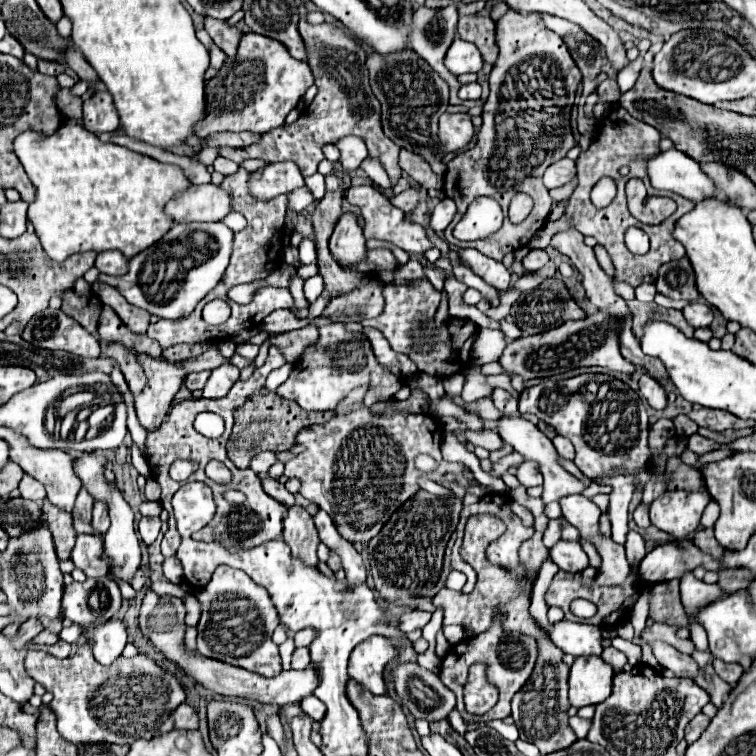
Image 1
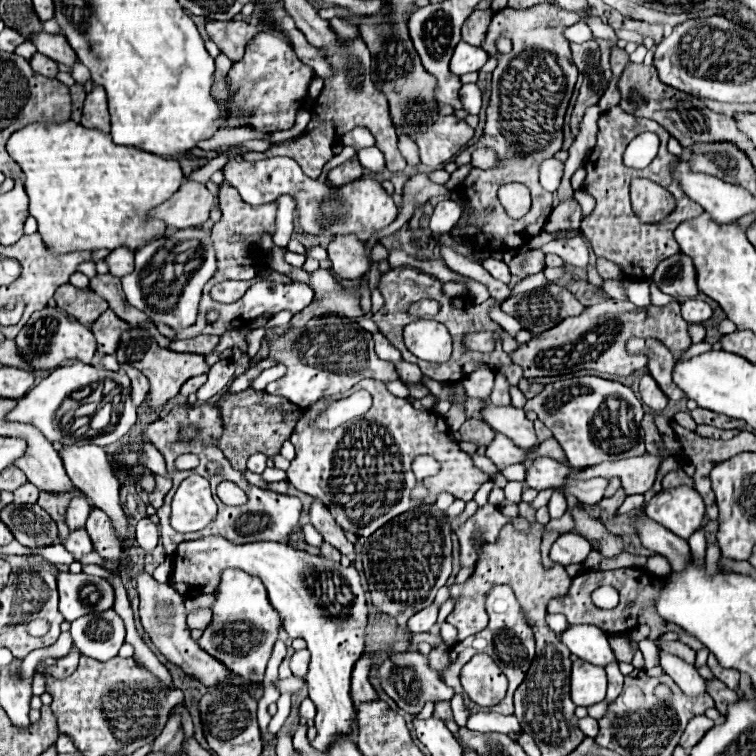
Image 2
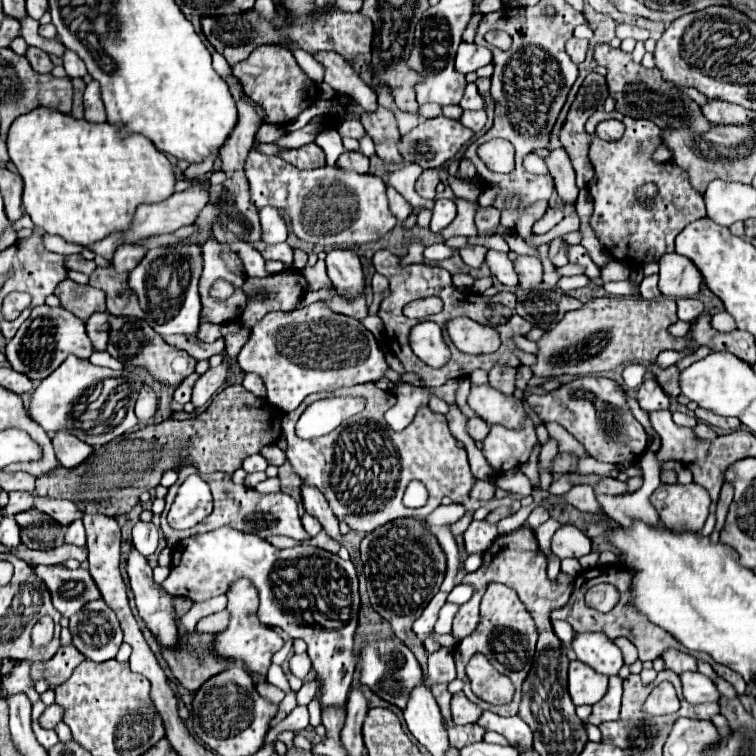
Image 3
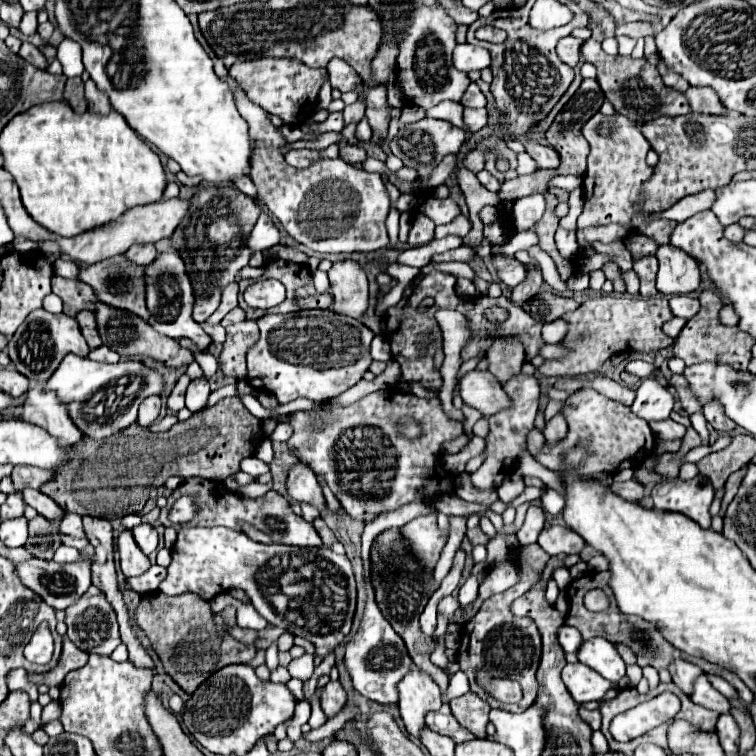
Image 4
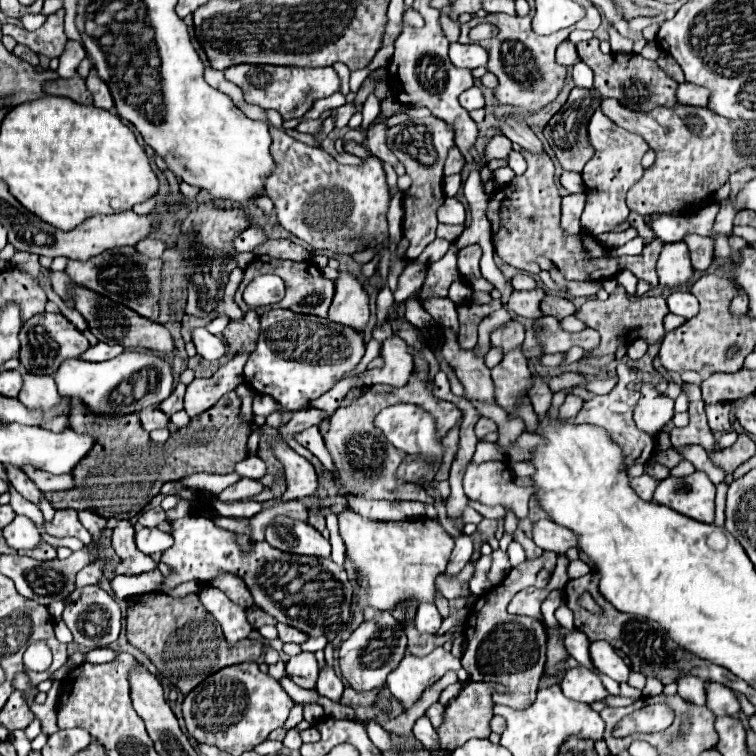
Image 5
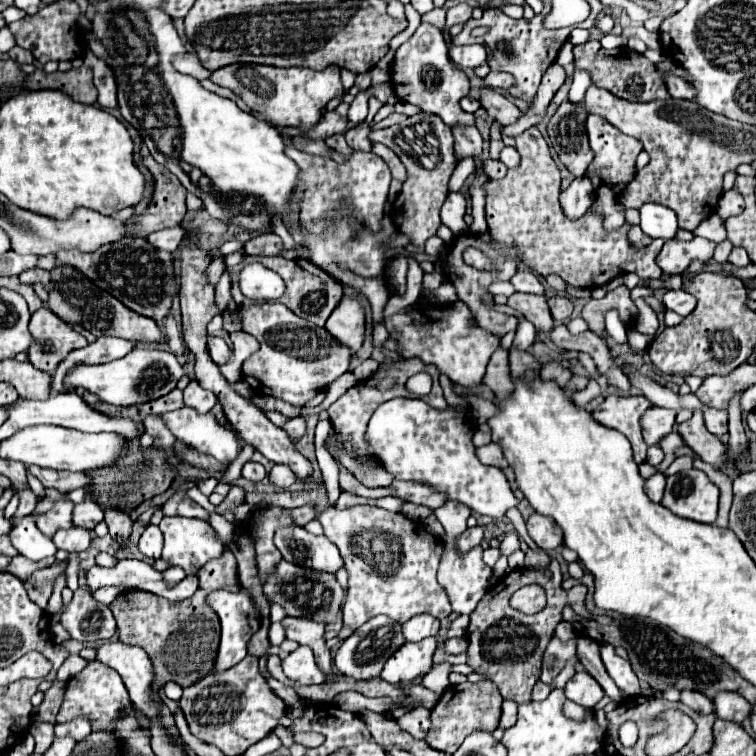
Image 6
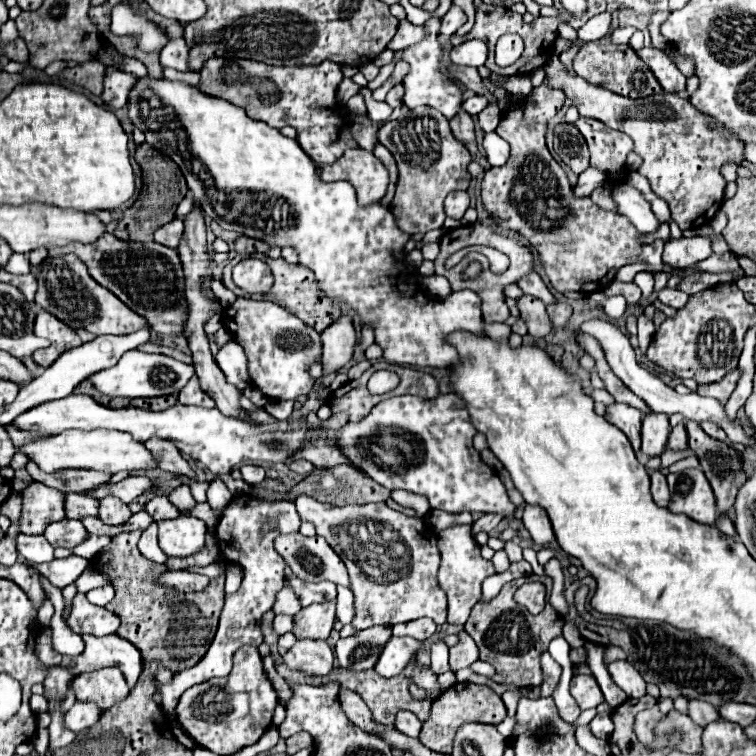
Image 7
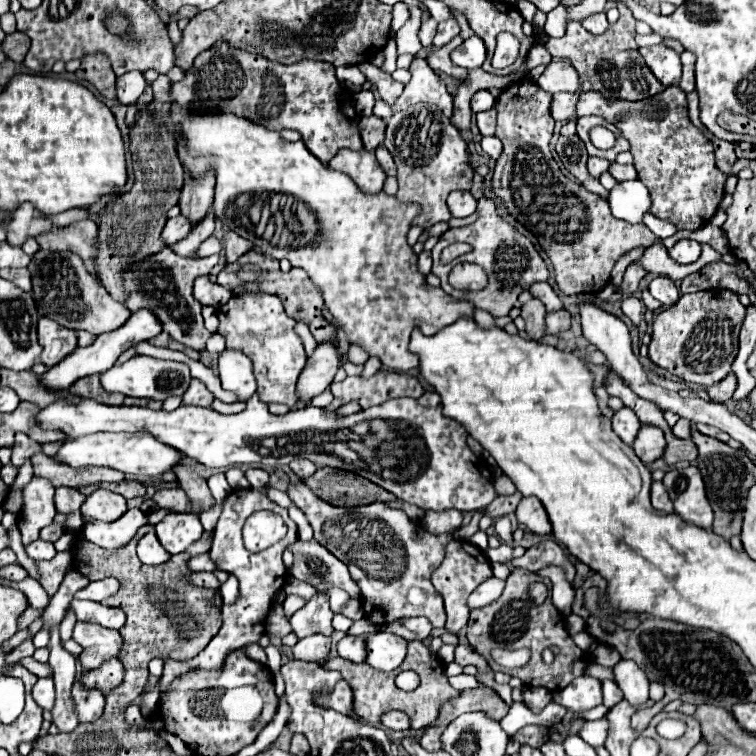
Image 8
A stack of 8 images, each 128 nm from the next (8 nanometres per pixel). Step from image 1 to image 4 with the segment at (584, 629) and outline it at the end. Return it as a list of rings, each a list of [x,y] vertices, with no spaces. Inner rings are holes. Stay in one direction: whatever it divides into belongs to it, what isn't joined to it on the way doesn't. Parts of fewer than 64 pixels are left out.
[[[602,636],[584,640],[578,650],[578,660],[614,684],[626,676],[626,664],[620,658],[616,646],[606,642]]]

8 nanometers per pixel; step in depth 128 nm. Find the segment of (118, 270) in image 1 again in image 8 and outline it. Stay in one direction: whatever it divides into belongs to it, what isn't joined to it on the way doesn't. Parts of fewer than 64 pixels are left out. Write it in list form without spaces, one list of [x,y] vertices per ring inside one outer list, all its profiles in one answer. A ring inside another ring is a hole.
[[[176,216],[170,218],[162,230],[162,240],[166,242],[166,246],[172,246],[174,242],[180,242],[182,238],[186,238],[186,234],[190,232],[190,222],[184,216]]]

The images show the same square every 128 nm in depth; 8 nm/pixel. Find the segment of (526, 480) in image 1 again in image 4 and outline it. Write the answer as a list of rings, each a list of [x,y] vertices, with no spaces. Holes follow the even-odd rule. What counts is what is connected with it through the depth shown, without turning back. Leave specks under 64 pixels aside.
[[[556,414],[548,424],[546,424],[546,430],[544,430],[544,436],[546,436],[546,442],[550,444],[550,446],[554,446],[554,444],[558,444],[564,436],[566,436],[566,432],[568,432],[568,428],[566,428],[566,422],[564,422],[564,416],[560,416],[560,414]],[[565,567],[557,568],[554,571],[553,578],[560,590],[566,589],[572,581],[569,570]]]

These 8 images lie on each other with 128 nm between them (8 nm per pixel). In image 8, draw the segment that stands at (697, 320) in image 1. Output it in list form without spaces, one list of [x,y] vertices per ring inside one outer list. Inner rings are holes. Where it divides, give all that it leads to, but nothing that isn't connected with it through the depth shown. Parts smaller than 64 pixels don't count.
[[[654,278],[648,286],[650,294],[660,300],[664,306],[674,306],[674,302],[678,302],[680,298],[680,290],[674,286],[674,282],[670,278]]]

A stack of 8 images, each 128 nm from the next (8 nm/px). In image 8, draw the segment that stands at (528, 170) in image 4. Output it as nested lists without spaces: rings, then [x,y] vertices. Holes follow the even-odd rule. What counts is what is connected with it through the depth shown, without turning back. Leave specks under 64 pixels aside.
[[[484,136],[482,138],[482,150],[492,158],[498,160],[502,154],[502,142],[496,136]]]

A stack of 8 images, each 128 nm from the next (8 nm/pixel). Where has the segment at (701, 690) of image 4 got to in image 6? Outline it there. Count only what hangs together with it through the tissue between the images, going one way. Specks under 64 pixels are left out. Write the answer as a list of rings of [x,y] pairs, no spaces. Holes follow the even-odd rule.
[[[718,694],[718,698],[714,698],[714,712],[722,720],[742,722],[752,712],[752,705],[738,698],[738,694]]]

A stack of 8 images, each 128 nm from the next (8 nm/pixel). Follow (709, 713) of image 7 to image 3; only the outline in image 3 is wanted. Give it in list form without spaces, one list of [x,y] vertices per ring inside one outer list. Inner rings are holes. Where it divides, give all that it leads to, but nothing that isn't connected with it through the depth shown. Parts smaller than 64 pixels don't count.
[[[664,650],[662,654],[662,660],[666,662],[666,668],[680,674],[680,672],[694,672],[696,670],[696,658],[690,656],[690,654],[684,654],[684,652],[678,652],[678,650]]]

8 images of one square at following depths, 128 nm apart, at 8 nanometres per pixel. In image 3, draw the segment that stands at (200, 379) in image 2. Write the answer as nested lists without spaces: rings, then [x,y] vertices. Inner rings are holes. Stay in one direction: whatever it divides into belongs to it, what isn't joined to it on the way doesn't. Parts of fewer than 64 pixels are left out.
[[[190,374],[188,378],[184,378],[184,382],[174,390],[174,400],[176,402],[180,402],[180,404],[186,404],[186,402],[190,402],[190,394],[192,394],[192,386],[194,386],[194,382],[200,378],[200,374]]]

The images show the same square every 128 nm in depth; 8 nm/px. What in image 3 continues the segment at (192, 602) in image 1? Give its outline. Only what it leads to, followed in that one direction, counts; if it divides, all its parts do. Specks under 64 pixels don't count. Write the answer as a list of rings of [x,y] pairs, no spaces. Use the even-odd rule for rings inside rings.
[[[222,610],[222,612],[216,612],[216,614],[210,614],[210,616],[202,618],[202,620],[198,622],[196,630],[198,630],[200,634],[206,634],[206,632],[208,632],[208,634],[216,634],[216,632],[222,632],[222,630],[226,628],[228,620],[230,620],[230,614],[228,614],[226,610]]]

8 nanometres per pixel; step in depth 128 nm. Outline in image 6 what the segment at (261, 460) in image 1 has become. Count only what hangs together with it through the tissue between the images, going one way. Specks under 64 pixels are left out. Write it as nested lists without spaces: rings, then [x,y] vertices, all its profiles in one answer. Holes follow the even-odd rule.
[[[246,462],[244,468],[242,468],[242,478],[246,478],[246,480],[260,482],[264,476],[266,476],[266,470],[264,470],[264,466],[258,464],[258,462]]]

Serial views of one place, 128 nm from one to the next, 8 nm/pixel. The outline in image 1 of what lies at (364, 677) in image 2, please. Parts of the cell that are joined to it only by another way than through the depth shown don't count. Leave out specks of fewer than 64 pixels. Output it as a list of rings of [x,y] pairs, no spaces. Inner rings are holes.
[[[370,636],[364,642],[360,642],[354,652],[350,654],[350,666],[348,674],[362,686],[366,686],[372,694],[380,696],[386,694],[386,682],[384,682],[384,668],[394,662],[398,656],[398,650],[390,644],[384,636]]]

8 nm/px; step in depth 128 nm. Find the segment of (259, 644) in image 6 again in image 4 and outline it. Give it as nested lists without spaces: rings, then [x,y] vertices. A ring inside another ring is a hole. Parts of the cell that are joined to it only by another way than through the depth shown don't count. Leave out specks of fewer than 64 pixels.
[[[154,592],[140,600],[136,608],[136,622],[146,632],[152,648],[164,662],[164,670],[186,694],[192,694],[206,678],[210,678],[210,674],[220,668],[230,664],[248,664],[256,656],[256,646],[246,646],[212,624],[210,606],[196,598],[196,594],[164,596]]]

